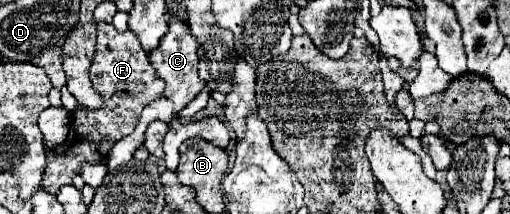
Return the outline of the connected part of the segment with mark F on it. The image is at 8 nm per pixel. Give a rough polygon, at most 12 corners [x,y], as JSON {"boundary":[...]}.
{"boundary":[[98,22],[100,110],[70,112],[42,186],[58,194],[102,162],[164,82],[138,38]]}

